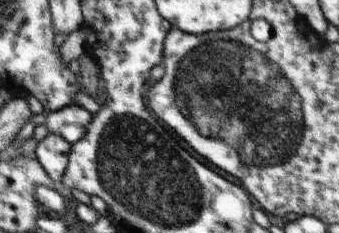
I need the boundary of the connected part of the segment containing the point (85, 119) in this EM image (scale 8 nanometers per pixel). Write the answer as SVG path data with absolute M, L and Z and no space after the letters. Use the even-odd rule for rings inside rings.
M77 104L68 105L46 116L46 127L50 133L57 133L70 144L79 141L87 131L92 113Z

